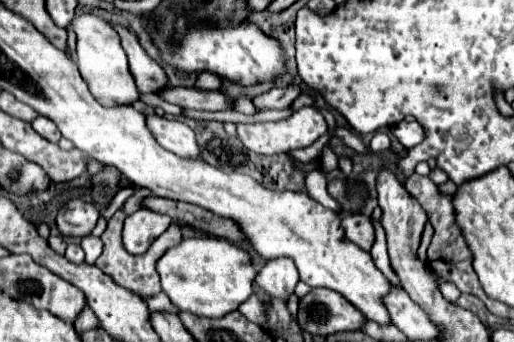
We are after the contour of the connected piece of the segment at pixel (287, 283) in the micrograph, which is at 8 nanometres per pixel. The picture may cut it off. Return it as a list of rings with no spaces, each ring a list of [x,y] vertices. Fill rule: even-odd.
[[[272,260],[256,276],[256,286],[264,292],[264,302],[270,304],[272,298],[288,300],[298,284],[300,276],[292,260]]]

